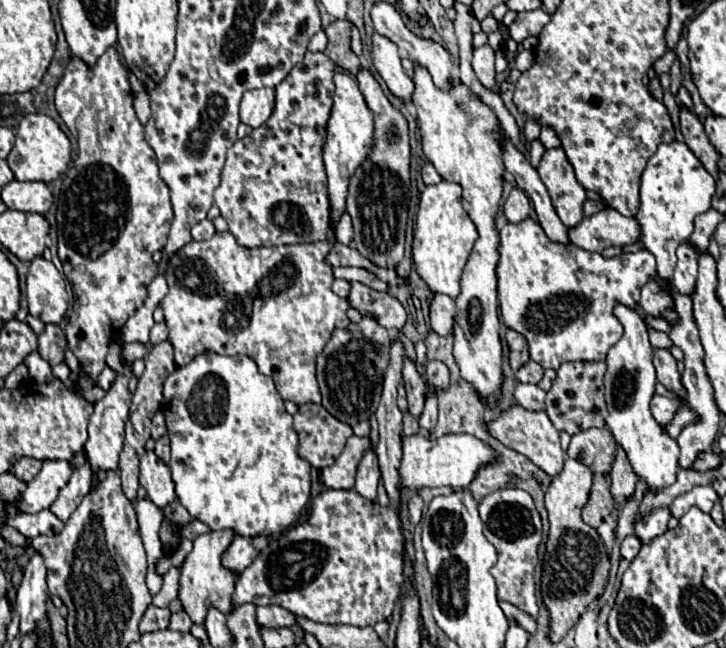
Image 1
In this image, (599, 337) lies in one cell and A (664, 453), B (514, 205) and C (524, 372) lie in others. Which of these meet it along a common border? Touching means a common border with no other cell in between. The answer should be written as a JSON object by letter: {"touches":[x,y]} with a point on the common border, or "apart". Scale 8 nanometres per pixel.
{"A":{"touches":[620,323]},"B":{"touches":[520,220]},"C":{"touches":[537,363]}}

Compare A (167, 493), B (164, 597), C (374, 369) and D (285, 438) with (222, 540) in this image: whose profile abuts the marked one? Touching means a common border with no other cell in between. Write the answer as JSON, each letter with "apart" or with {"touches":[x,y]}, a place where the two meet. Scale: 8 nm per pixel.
{"A":"apart","B":{"touches":[179,582]},"C":"apart","D":{"touches":[223,529]}}

